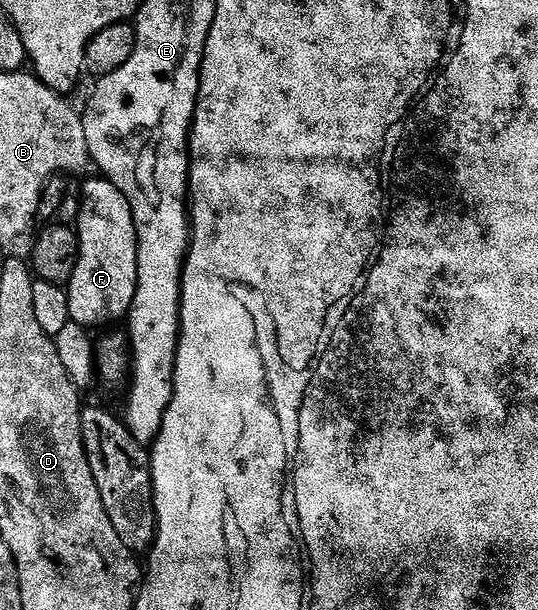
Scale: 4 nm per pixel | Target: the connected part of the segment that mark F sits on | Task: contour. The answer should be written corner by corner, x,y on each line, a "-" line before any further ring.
100,175
94,177
94,181
87,182
85,190
80,190
79,193
81,210
75,228
81,244
81,254
75,267
75,275
67,286
70,322
82,327
109,325
120,317
121,320
128,318
129,308
133,305
137,290
137,228
131,215
131,203
127,203
123,191
119,191
115,183
105,180

